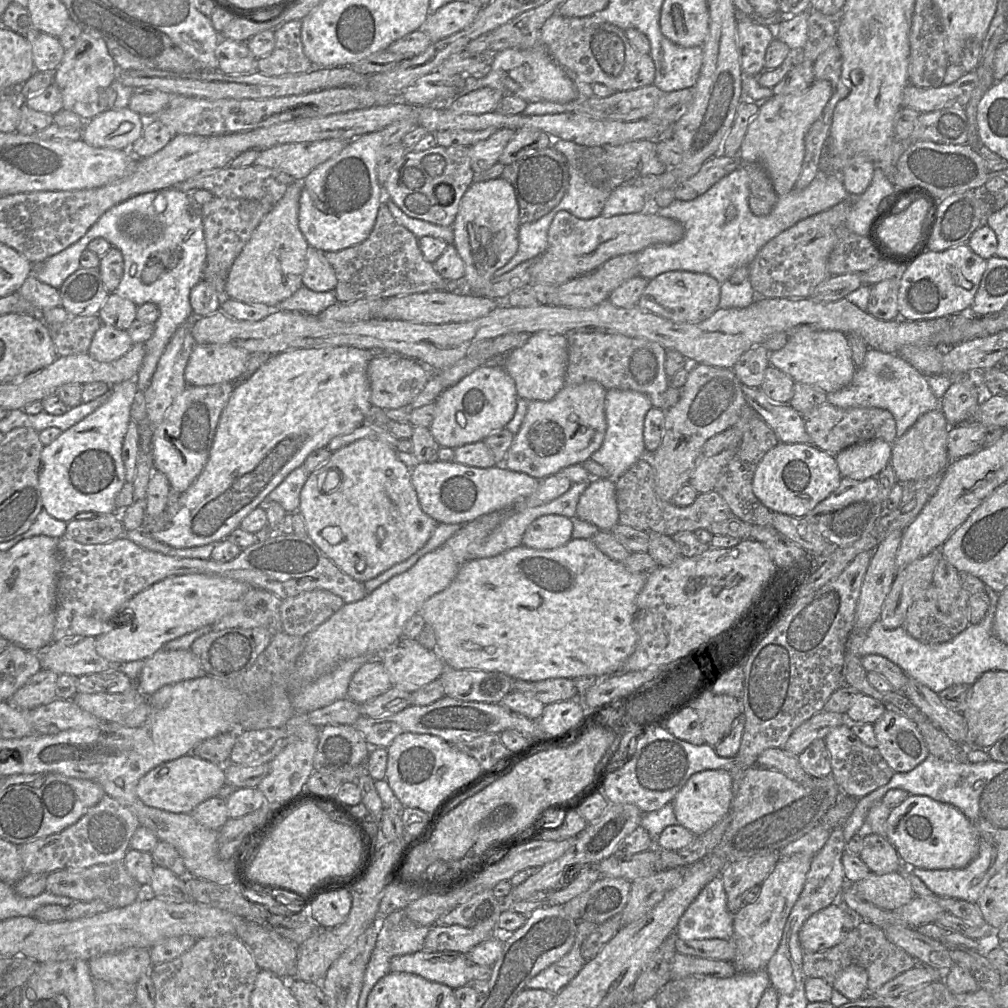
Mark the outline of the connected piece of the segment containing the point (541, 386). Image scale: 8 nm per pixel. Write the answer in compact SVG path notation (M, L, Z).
M541 331L534 333L519 347L511 350L503 368L513 379L518 397L531 401L549 401L565 385L568 363L566 336Z

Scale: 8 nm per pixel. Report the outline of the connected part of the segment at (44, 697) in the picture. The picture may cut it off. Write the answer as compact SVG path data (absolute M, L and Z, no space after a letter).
M40 669L31 676L9 699L9 703L21 710L30 710L56 699L56 683L60 674Z

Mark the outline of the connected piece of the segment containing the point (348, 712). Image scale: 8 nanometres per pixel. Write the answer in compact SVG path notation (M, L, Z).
M338 700L307 713L307 720L319 728L325 725L353 725L362 716L359 707L352 700Z

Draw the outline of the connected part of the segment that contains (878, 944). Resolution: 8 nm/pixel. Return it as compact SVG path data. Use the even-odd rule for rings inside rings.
M865 921L857 926L836 946L815 953L804 953L803 971L807 978L822 978L833 984L839 973L851 965L865 968L868 972L866 995L875 992L890 980L917 965L917 961L903 949L894 945L884 930Z

